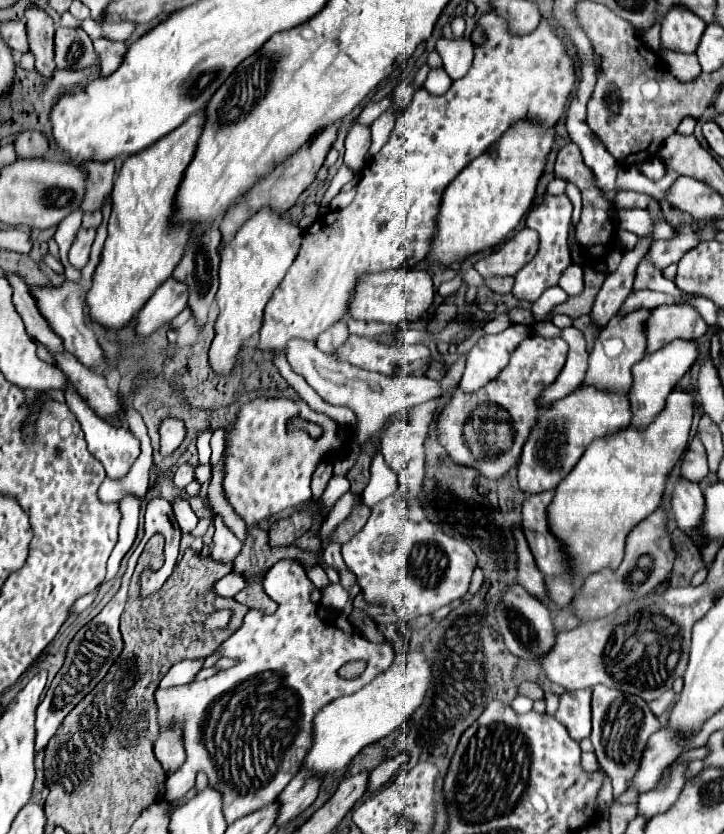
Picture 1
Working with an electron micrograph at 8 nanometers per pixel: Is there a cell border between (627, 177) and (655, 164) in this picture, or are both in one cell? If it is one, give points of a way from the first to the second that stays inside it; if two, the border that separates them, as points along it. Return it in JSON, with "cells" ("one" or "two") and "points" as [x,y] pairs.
{"cells":"two","points":[[638,166],[640,173],[648,177],[650,181],[660,181],[665,176],[666,166],[658,156]]}

